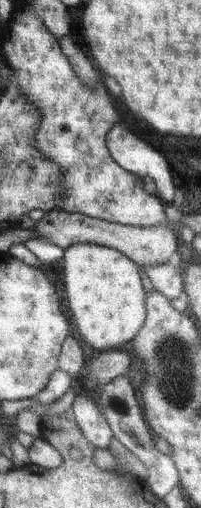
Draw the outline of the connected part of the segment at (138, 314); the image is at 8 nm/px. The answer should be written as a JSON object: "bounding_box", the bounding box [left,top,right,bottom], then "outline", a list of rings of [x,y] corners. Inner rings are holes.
{"bounding_box":[62,244,146,350],"outline":[[[100,244],[68,246],[62,257],[62,284],[66,300],[82,340],[96,350],[127,346],[145,323],[146,293],[138,263],[122,252]]]}

